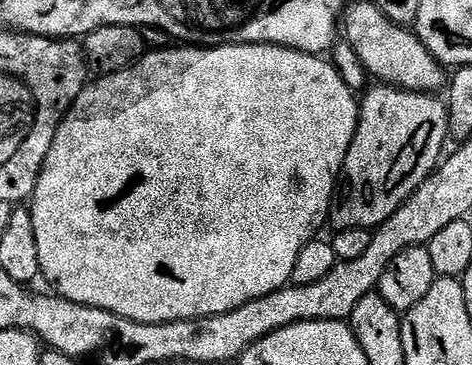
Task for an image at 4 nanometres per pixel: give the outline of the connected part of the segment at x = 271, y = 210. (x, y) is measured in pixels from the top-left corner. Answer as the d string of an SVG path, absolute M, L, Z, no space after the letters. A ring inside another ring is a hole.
M219 45L216 47L170 47L149 51L142 56L136 65L124 69L122 73L112 73L109 77L97 77L93 82L86 84L85 89L77 96L77 102L70 107L69 112L57 128L55 139L51 143L51 151L47 151L47 159L41 168L35 191L31 195L31 212L35 227L35 243L39 246L39 267L41 277L54 285L56 296L66 297L80 305L90 305L108 313L125 317L129 321L138 321L148 325L162 325L168 321L193 321L196 317L214 317L232 309L243 307L243 303L259 299L263 295L271 295L277 289L286 288L292 282L295 271L295 259L299 259L299 251L307 247L318 236L321 228L326 228L329 220L329 208L333 205L333 198L337 191L341 169L345 165L345 156L353 142L357 130L359 116L358 98L353 98L347 82L341 78L341 73L325 61L324 56L311 53L300 53L294 49L284 49L281 45Z

